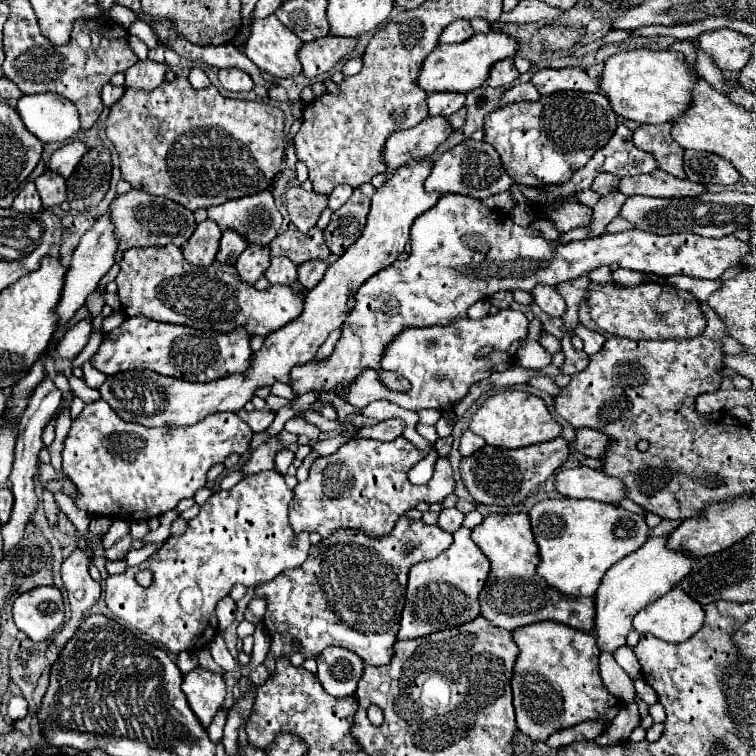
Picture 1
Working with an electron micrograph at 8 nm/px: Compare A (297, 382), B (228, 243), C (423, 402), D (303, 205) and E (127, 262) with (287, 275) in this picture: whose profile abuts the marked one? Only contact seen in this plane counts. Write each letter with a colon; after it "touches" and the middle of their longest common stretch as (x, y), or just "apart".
A: apart
B: apart
C: apart
D: apart
E: touches (281, 284)

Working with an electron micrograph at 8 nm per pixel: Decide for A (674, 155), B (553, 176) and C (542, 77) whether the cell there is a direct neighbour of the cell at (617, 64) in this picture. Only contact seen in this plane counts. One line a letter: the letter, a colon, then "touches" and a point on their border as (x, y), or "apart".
A: touches (656, 124)
B: touches (610, 104)
C: touches (598, 84)

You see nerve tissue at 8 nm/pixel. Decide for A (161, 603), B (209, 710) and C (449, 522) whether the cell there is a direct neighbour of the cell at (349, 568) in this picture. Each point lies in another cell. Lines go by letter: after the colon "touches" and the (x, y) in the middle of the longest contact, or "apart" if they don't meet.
A: touches (287, 569)
B: apart
C: touches (443, 530)

